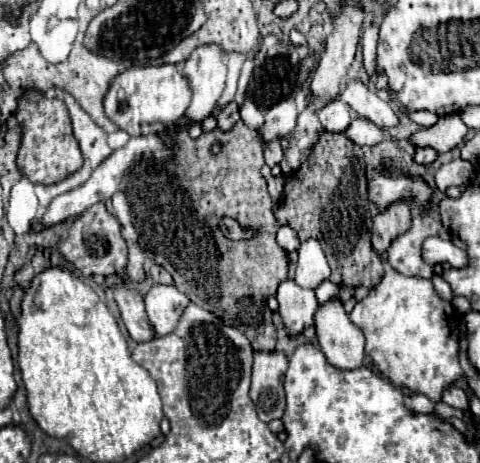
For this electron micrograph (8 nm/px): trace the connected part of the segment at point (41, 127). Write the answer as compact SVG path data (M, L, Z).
M29 89L21 95L17 105L17 121L23 127L21 147L17 155L17 165L25 177L33 183L57 183L67 175L75 173L83 165L79 145L71 131L71 119L65 103L57 97L47 97L37 89Z

